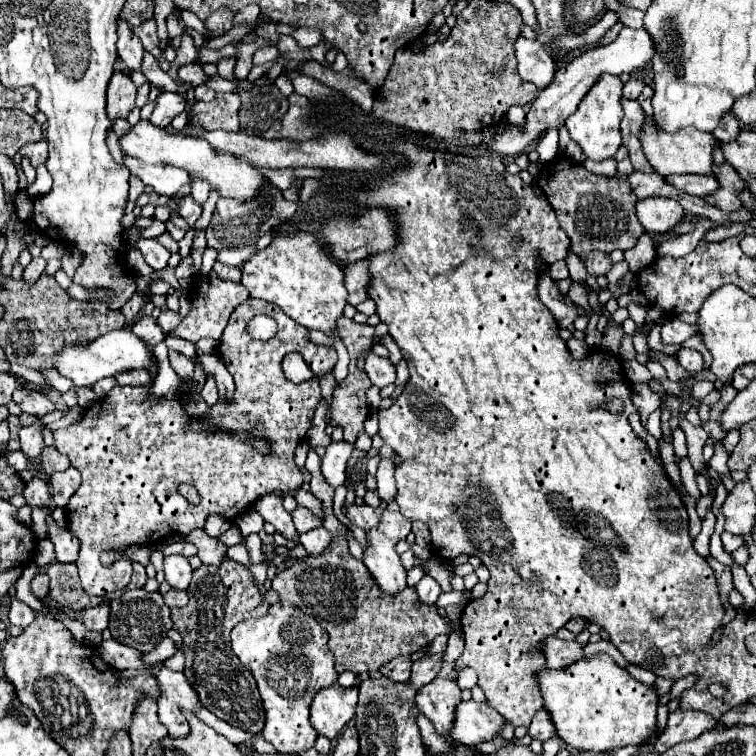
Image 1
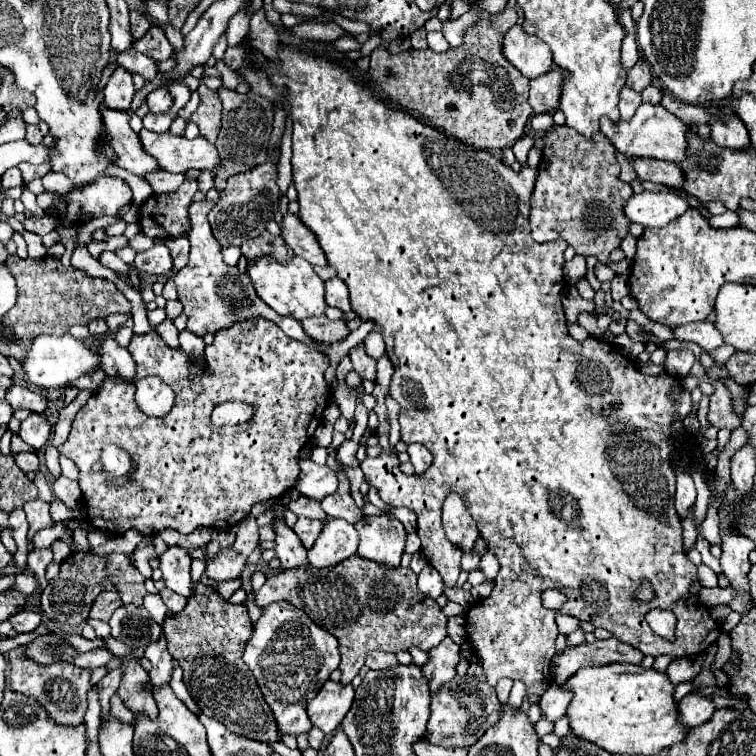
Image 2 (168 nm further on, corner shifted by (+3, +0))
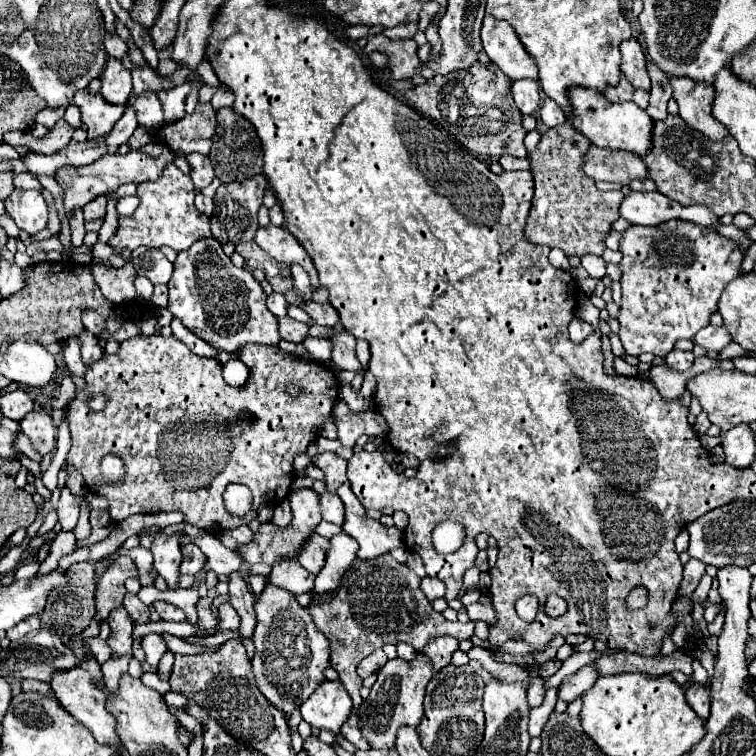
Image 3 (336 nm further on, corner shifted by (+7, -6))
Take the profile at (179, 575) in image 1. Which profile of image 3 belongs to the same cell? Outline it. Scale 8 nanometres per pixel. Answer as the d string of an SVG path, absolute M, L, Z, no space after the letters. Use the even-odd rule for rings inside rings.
M158 535L152 543L152 555L154 555L154 569L164 581L168 583L168 589L180 589L180 545L178 535Z

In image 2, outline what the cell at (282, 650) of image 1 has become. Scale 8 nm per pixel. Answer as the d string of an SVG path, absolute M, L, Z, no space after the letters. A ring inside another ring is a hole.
M278 601L264 607L262 617L254 625L252 641L248 641L244 651L244 663L252 669L264 699L274 711L280 733L300 735L312 729L306 703L316 697L330 673L340 665L340 653L334 635L320 629L304 611L288 601Z

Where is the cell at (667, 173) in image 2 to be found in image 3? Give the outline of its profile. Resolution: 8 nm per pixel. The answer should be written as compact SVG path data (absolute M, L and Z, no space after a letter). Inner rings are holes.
M590 147L582 165L584 173L596 181L614 181L628 185L634 179L648 179L648 169L642 157L618 149Z

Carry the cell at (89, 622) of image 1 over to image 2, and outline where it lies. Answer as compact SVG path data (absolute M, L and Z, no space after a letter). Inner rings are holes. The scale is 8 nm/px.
M102 591L96 601L92 603L90 609L90 619L100 619L100 621L110 621L112 613L122 607L122 599L118 591Z

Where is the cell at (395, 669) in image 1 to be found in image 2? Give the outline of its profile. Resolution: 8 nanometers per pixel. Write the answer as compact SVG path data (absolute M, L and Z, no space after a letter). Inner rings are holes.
M372 651L368 657L366 657L366 667L368 669L386 669L386 667L392 667L396 665L396 655L394 653L384 653L384 651Z

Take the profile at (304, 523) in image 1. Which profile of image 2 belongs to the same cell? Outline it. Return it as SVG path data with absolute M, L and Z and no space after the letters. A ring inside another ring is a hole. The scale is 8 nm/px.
M300 517L294 525L294 533L298 535L298 539L302 541L302 545L306 549L310 549L316 541L316 537L320 535L324 523L322 521L314 521L314 519L306 519L306 517Z

